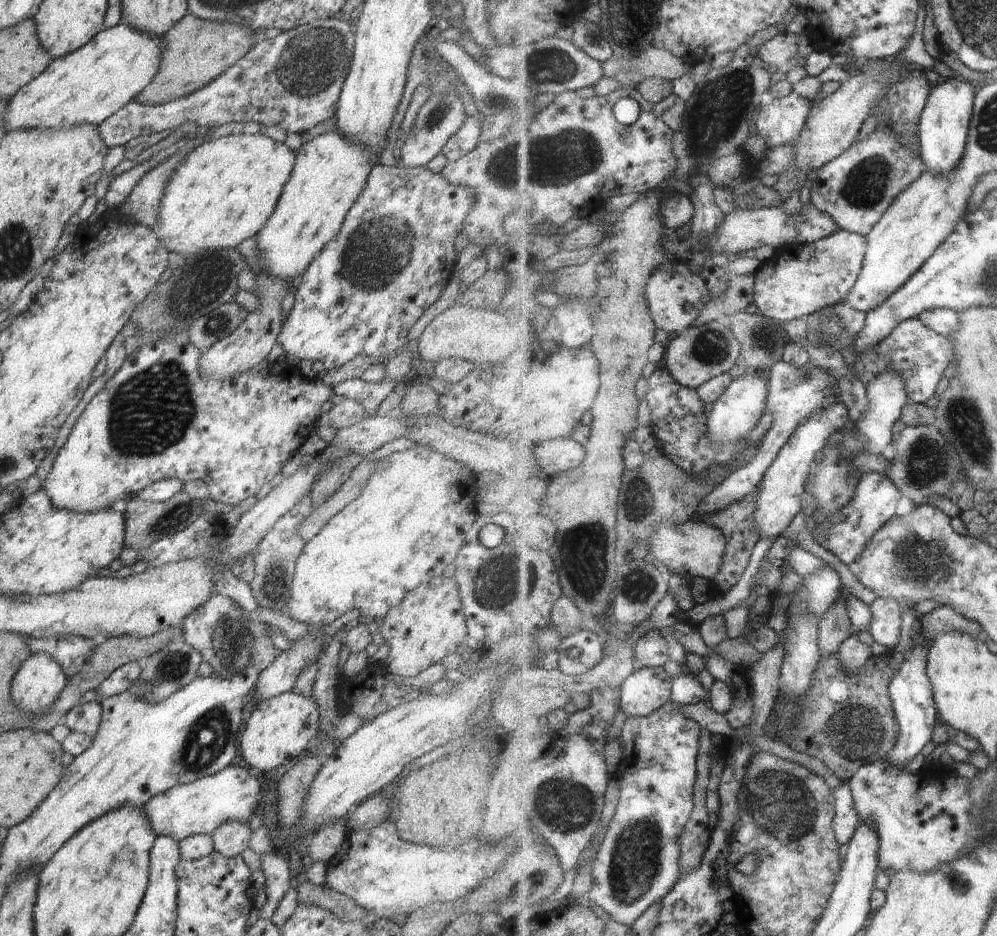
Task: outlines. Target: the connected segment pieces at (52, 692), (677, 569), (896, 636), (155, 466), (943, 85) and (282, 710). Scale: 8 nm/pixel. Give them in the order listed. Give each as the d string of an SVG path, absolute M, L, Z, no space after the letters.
M36 653L28 657L11 682L11 697L18 708L40 713L53 707L67 685L63 668L51 656Z
M697 517L683 525L660 528L659 536L654 532L650 542L652 554L670 575L702 576L711 582L721 571L728 546L726 535L718 527Z
M879 597L871 606L874 613L870 633L891 651L900 649L902 640L902 605L895 598Z
M156 341L154 344L150 345L142 345L137 352L133 352L127 356L127 359L122 363L122 366L118 369L118 372L107 381L104 388L99 391L90 402L87 404L85 410L80 415L76 425L74 426L71 435L68 437L67 442L62 446L62 448L57 452L56 458L53 461L52 469L46 475L46 477L42 480L42 488L47 492L48 498L52 501L52 504L57 509L68 509L77 513L91 513L100 509L108 509L112 507L121 507L123 504L126 504L128 500L130 500L131 495L136 495L142 489L145 489L149 485L153 485L154 483L165 481L168 479L176 479L182 483L187 483L190 481L200 481L204 483L209 488L209 498L217 503L222 504L230 504L230 506L239 505L242 500L246 498L250 498L250 496L256 496L260 488L264 486L264 484L269 483L270 480L274 480L274 476L276 474L280 474L282 472L282 467L284 464L290 460L296 452L299 452L300 446L302 443L314 432L316 432L318 428L317 419L322 415L320 410L322 410L322 404L324 402L328 402L330 400L335 399L335 394L331 387L327 384L324 384L320 379L316 378L314 380L309 379L308 377L304 376L298 365L292 365L289 363L285 358L277 360L274 363L264 362L260 367L250 370L250 372L246 372L246 374L242 375L237 378L230 378L223 381L217 381L216 379L209 379L203 377L201 372L199 371L199 360L202 354L201 350L198 350L192 343L188 343L185 345L178 344L176 342L166 343L164 341Z
M953 78L943 79L933 86L927 110L920 125L921 154L928 169L937 173L954 171L967 154L971 134L971 120L974 115L974 100L977 92L969 81Z
M294 690L263 700L256 705L243 733L240 734L239 742L242 756L254 769L274 770L282 764L286 764L291 758L296 758L302 754L302 750L307 750L310 741L319 733L319 710L312 698L304 696Z

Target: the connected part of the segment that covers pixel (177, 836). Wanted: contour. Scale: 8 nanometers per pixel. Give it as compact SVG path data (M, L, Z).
M228 765L216 774L201 778L193 783L177 784L167 791L153 796L143 805L143 814L147 817L147 821L157 836L168 835L178 842L200 833L211 834L216 828L230 821L240 821L248 824L260 799L258 797L260 794L260 781L250 773L240 766Z

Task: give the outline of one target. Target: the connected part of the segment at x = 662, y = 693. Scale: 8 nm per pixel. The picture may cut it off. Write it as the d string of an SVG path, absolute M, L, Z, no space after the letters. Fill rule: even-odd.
M638 667L621 686L623 710L629 717L649 717L672 700L674 680L666 667Z

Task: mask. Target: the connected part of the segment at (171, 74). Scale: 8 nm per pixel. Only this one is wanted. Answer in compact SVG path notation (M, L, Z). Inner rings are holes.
M186 14L163 36L160 66L150 84L134 100L149 105L161 105L179 99L210 84L228 67L239 61L260 39L259 31L236 21L203 21Z

